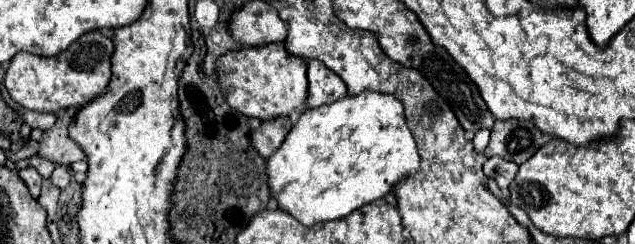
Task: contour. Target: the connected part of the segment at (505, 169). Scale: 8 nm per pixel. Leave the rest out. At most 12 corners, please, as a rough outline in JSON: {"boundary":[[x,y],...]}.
{"boundary":[[488,157],[484,175],[492,177],[502,191],[518,171],[516,163]]}

